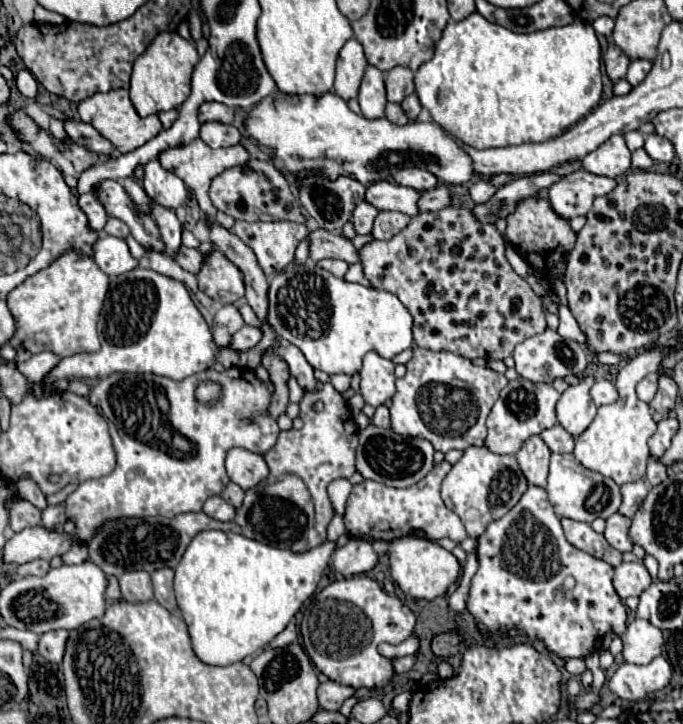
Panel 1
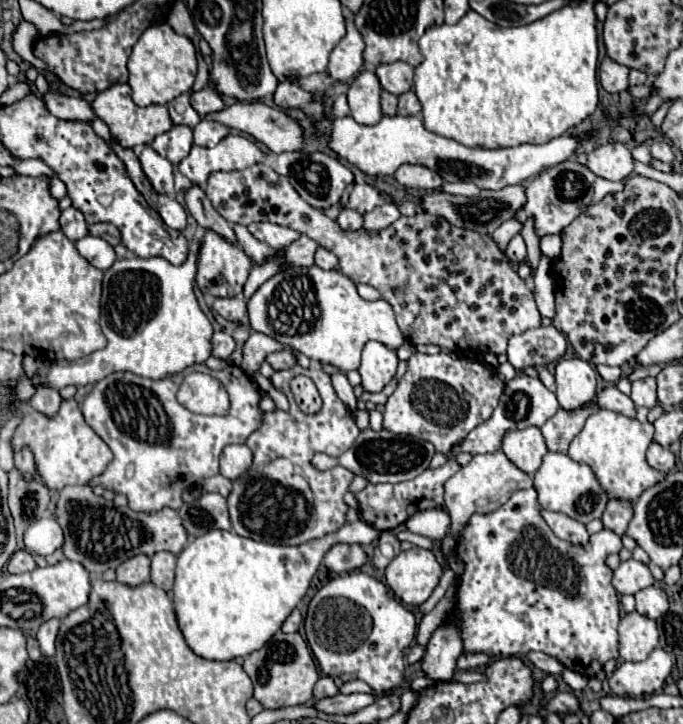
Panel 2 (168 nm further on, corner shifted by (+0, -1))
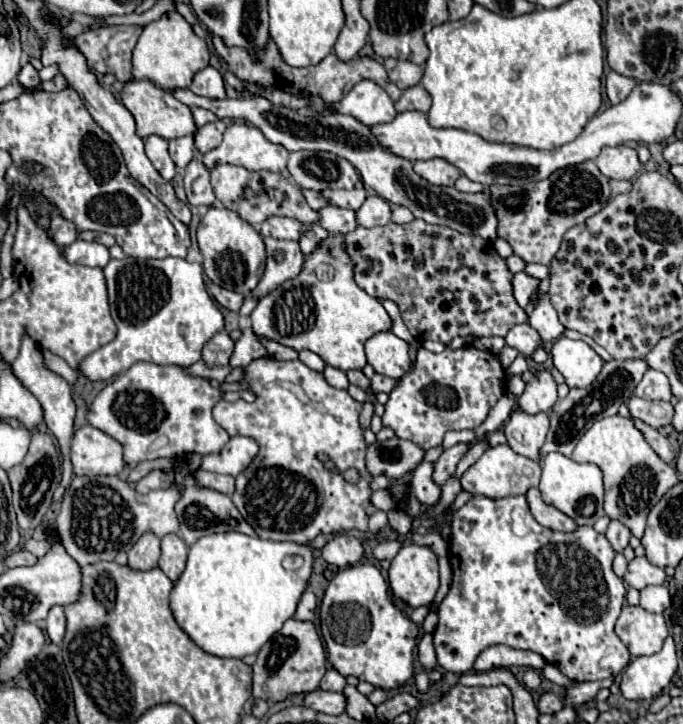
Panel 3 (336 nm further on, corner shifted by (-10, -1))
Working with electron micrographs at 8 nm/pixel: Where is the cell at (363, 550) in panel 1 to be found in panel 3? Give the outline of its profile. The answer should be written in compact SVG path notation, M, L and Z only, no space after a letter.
M336 536L322 548L322 558L338 568L348 568L358 564L364 556L364 546L360 540L350 536Z

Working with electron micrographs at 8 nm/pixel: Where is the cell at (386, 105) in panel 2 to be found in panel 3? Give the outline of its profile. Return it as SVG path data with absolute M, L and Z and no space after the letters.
M214 36L214 48L218 52L218 56L222 58L222 68L234 72L240 80L246 80L246 82L258 82L262 86L270 86L270 88L280 88L284 92L290 92L290 94L296 94L296 96L310 96L310 94L318 94L322 96L328 104L332 102L340 102L350 90L354 84L358 84L362 78L368 78L368 80L374 80L378 86L382 86L390 98L396 102L400 100L402 96L402 90L396 88L396 84L392 84L388 80L388 74L384 70L382 64L378 64L376 60L372 58L356 58L352 62L340 62L334 54L326 56L318 66L310 66L310 68L292 68L288 64L284 64L284 60L280 58L280 52L276 48L276 44L270 40L266 50L260 54L260 62L254 64L252 62L252 56L244 50L244 48L228 48L224 46L224 42L220 38Z

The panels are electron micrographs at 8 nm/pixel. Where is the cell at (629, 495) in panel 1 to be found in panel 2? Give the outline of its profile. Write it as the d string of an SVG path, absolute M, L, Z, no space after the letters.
M610 500L602 514L604 528L612 530L618 536L624 536L630 520L632 520L632 504L622 504L622 500Z

